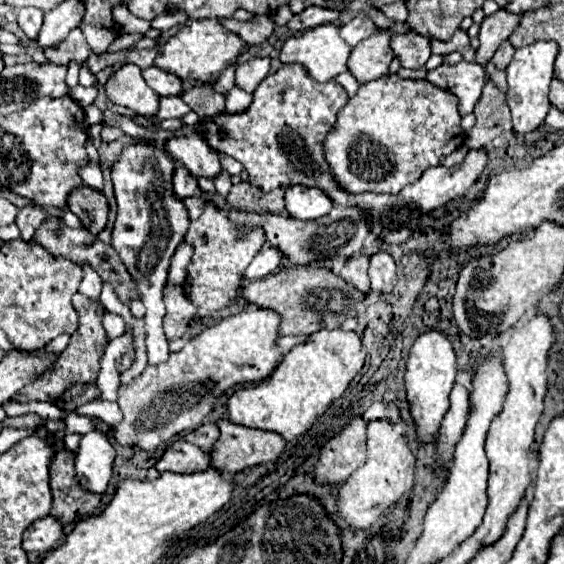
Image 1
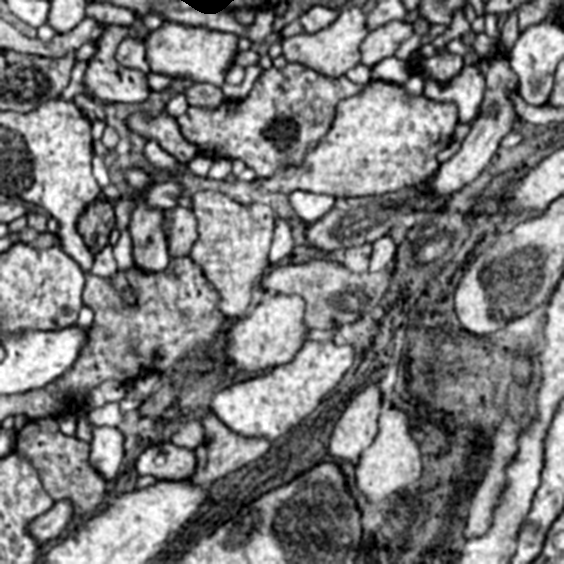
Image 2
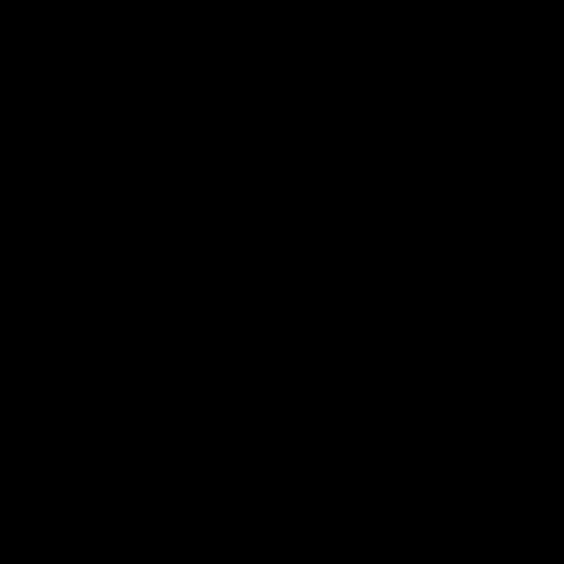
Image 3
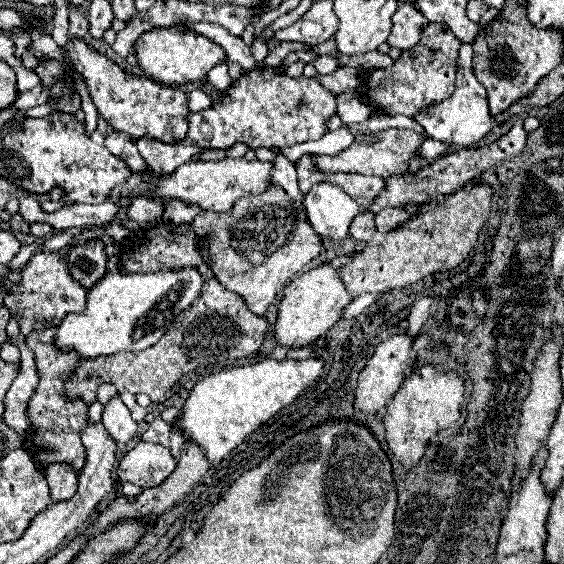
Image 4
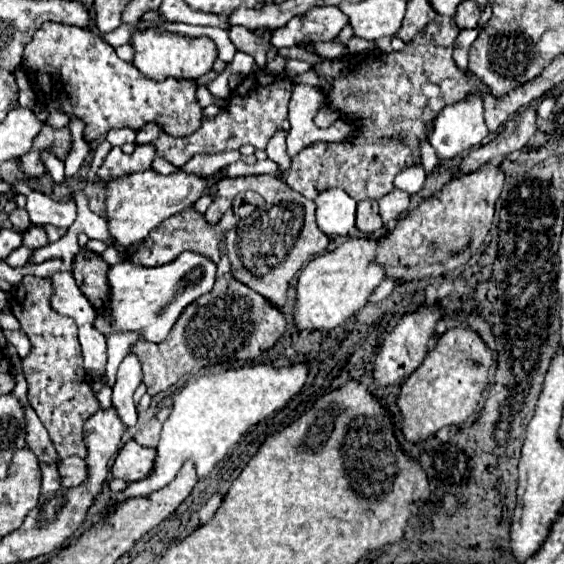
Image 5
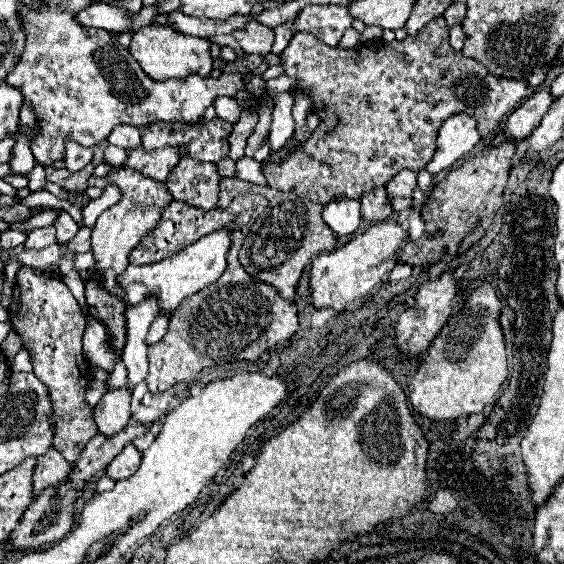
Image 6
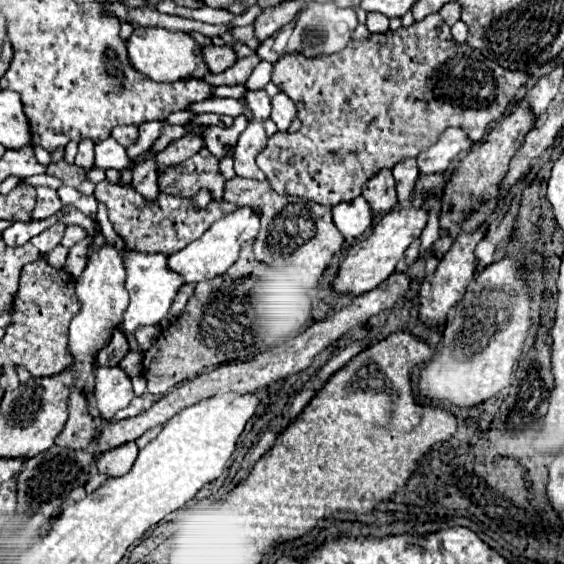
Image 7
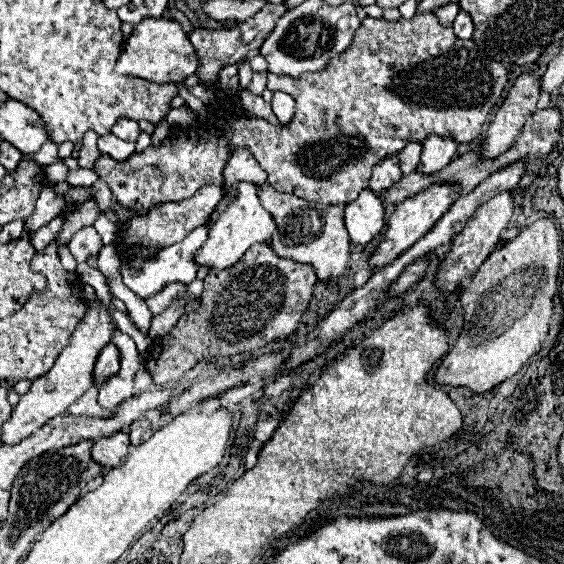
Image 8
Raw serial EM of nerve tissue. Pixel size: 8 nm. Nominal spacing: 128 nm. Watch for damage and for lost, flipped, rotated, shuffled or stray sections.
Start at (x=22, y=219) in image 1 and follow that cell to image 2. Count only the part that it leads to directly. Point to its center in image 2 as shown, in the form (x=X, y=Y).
(x=36, y=221)

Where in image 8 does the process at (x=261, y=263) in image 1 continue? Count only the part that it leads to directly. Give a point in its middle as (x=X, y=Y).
(x=284, y=106)

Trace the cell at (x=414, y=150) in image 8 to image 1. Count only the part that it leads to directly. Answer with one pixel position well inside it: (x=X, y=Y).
(x=383, y=269)

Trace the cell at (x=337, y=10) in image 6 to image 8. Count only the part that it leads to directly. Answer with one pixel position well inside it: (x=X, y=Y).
(x=307, y=37)

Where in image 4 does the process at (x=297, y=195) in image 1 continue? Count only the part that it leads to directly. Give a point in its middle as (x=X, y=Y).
(x=330, y=211)

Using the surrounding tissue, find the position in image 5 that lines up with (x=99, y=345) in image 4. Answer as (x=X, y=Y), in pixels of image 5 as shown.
(x=99, y=345)

